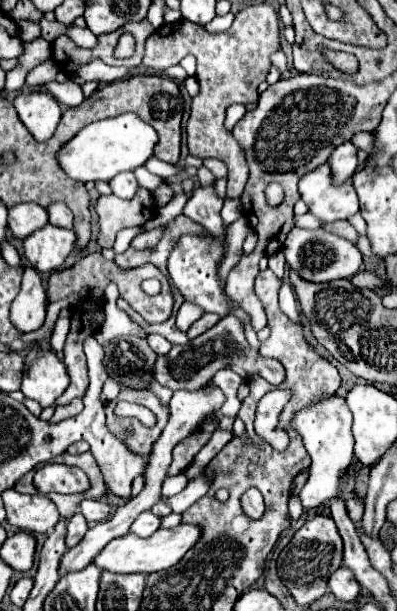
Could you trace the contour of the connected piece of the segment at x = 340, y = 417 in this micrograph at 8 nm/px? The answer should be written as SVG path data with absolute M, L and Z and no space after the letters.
M328 397L322 399L320 403L308 405L302 411L298 411L292 419L294 431L298 431L304 439L304 445L312 457L310 465L310 477L302 491L298 493L302 505L306 507L318 507L324 501L330 501L338 493L338 479L340 473L350 465L352 461L352 415L350 409L346 407L346 401L342 397Z

